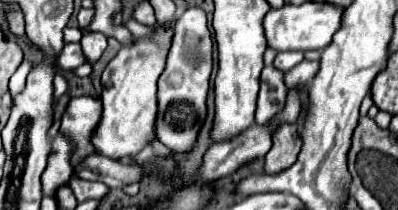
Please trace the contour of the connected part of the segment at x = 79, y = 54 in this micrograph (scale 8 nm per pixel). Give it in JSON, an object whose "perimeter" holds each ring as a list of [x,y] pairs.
{"perimeter":[[[65,43],[61,55],[59,55],[59,69],[63,71],[73,71],[77,67],[81,67],[83,63],[87,63],[81,45],[79,43]]]}

